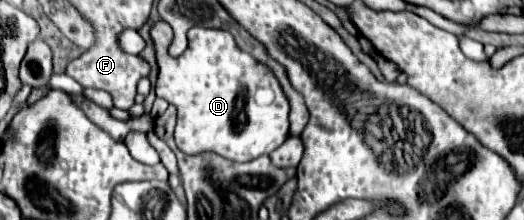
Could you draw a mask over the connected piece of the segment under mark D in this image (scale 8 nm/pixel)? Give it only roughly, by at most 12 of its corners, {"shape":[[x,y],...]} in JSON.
{"shape":[[194,26],[180,58],[150,36],[154,90],[184,154],[248,162],[288,138],[290,106],[232,34]]}

